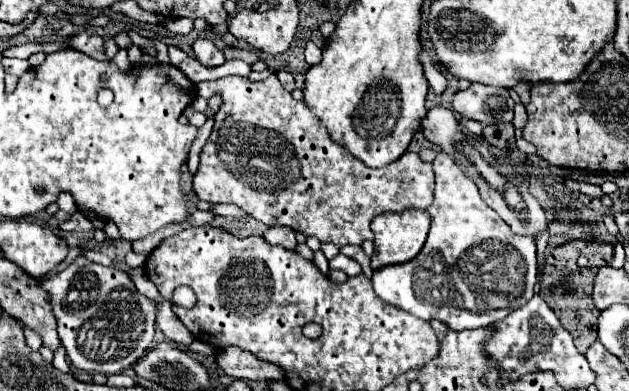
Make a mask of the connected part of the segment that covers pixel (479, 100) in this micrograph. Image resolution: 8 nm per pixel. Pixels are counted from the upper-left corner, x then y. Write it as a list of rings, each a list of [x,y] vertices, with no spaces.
[[[471,85],[467,91],[457,91],[453,99],[453,109],[459,111],[467,119],[475,119],[483,125],[493,123],[511,123],[513,121],[513,109],[511,99],[507,99],[507,107],[499,107],[497,111],[491,111],[489,101],[491,97],[499,95],[501,91],[487,85]]]

